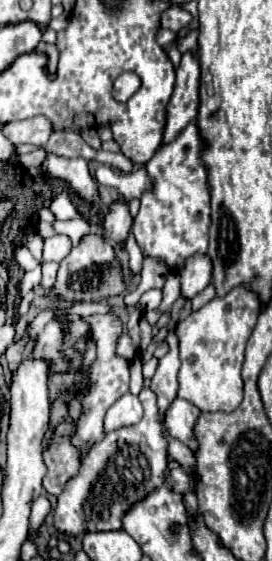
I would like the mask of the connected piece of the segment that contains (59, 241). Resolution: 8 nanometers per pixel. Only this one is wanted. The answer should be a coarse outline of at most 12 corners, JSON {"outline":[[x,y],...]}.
{"outline":[[63,234],[45,240],[43,260],[61,262],[69,254]]}

